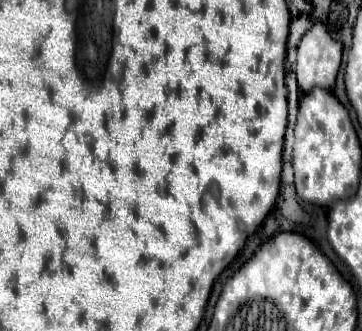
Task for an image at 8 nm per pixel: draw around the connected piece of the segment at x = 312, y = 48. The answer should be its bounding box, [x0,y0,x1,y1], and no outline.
[297,24,343,92]

